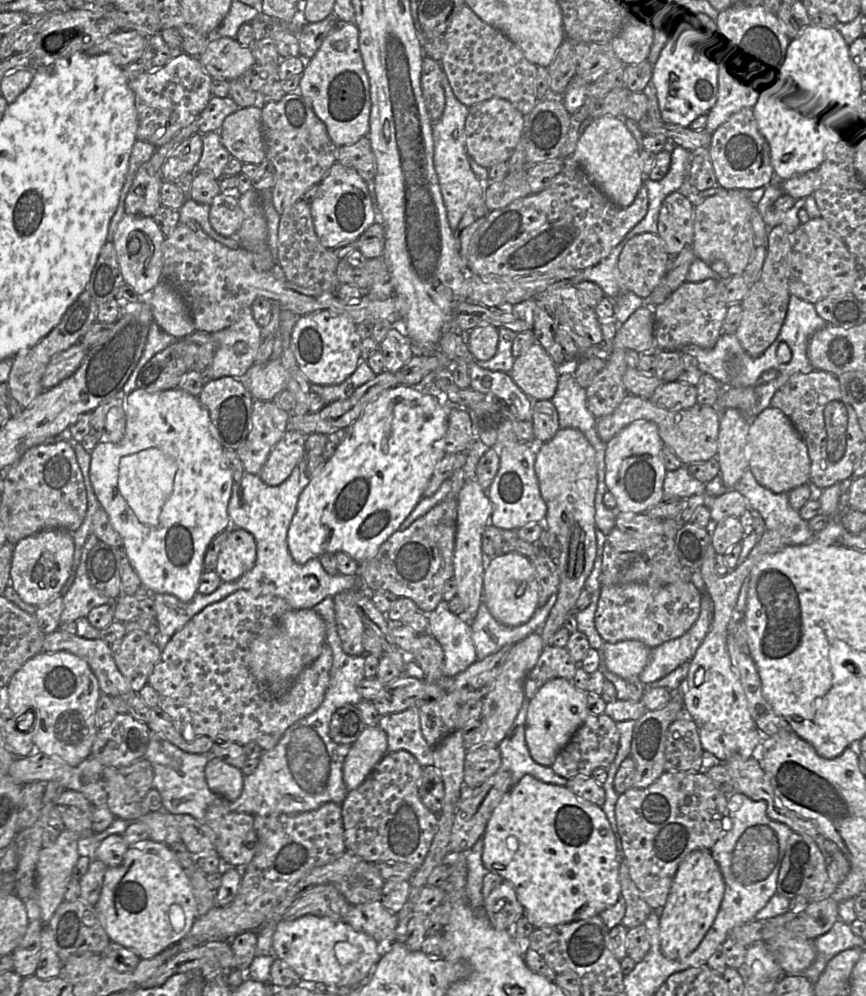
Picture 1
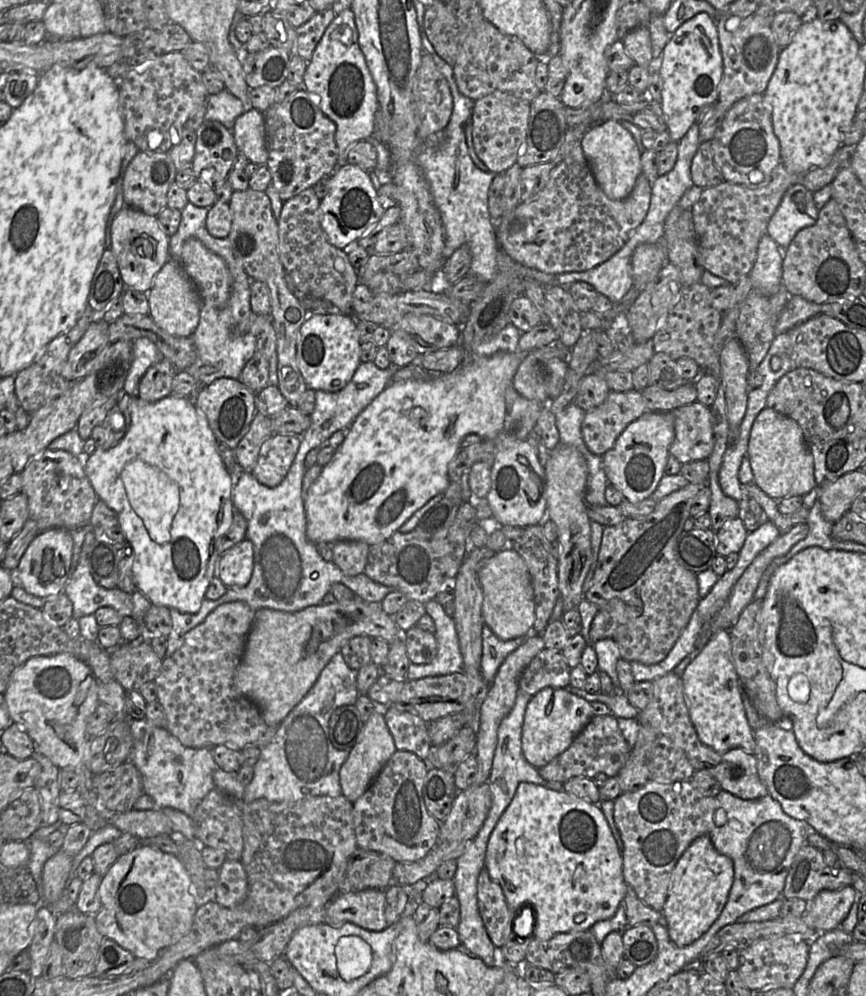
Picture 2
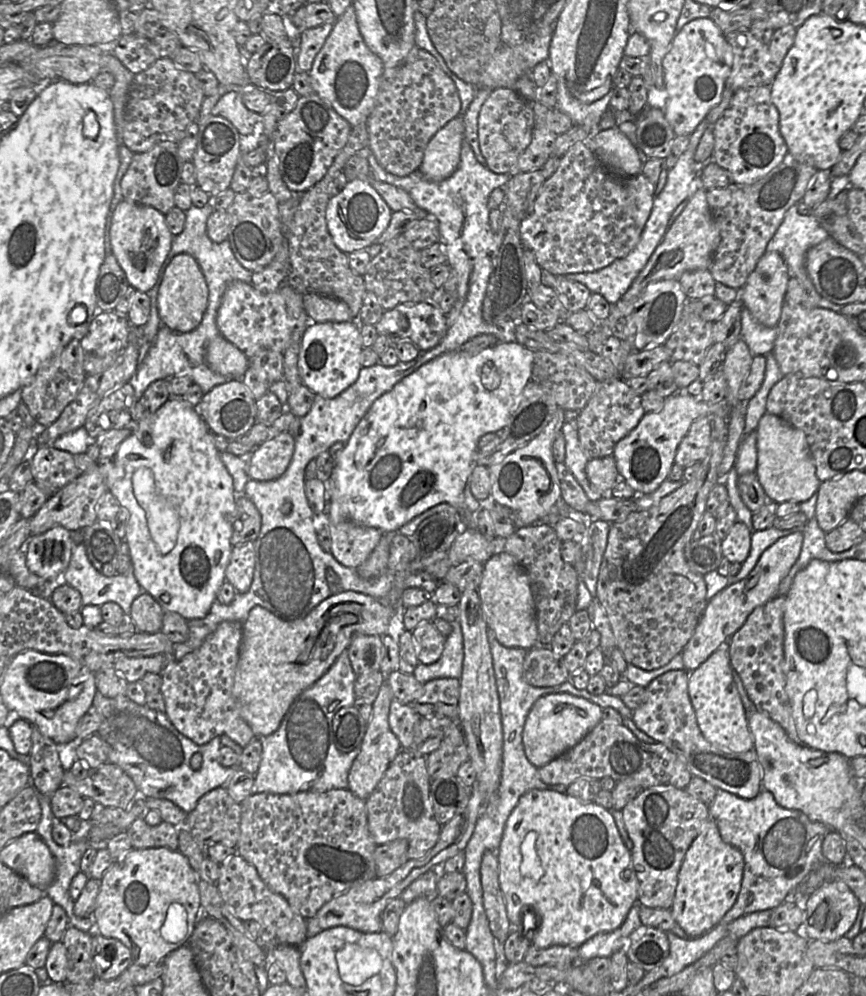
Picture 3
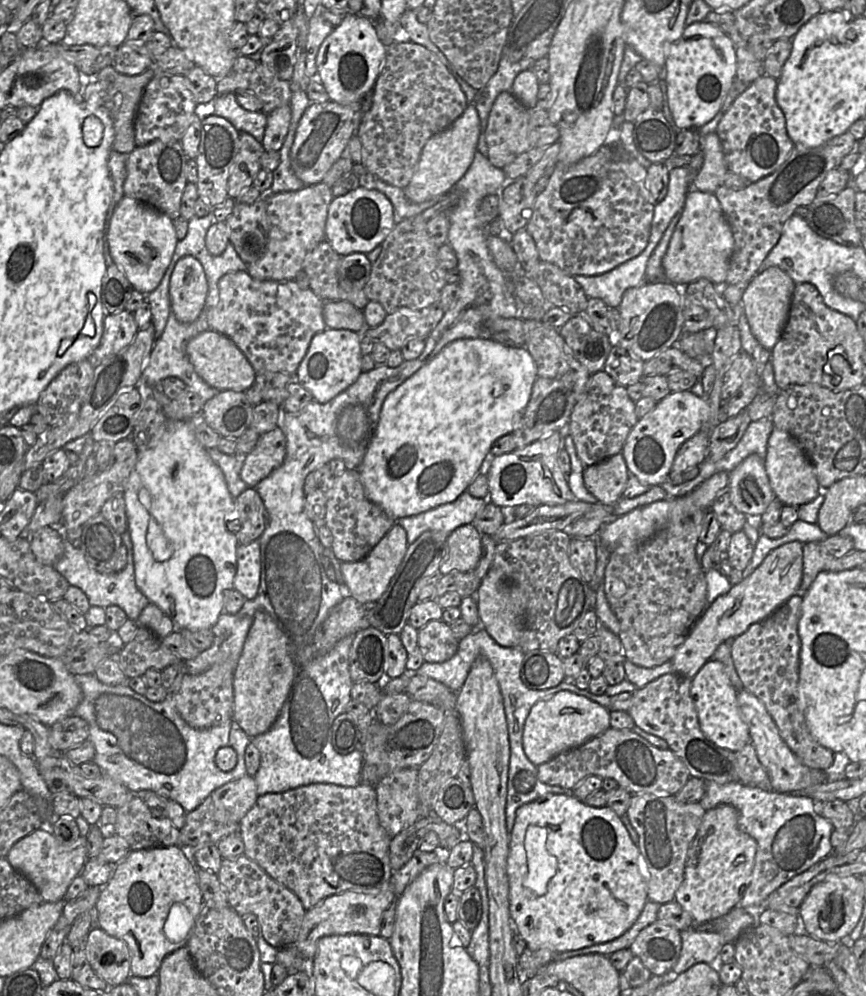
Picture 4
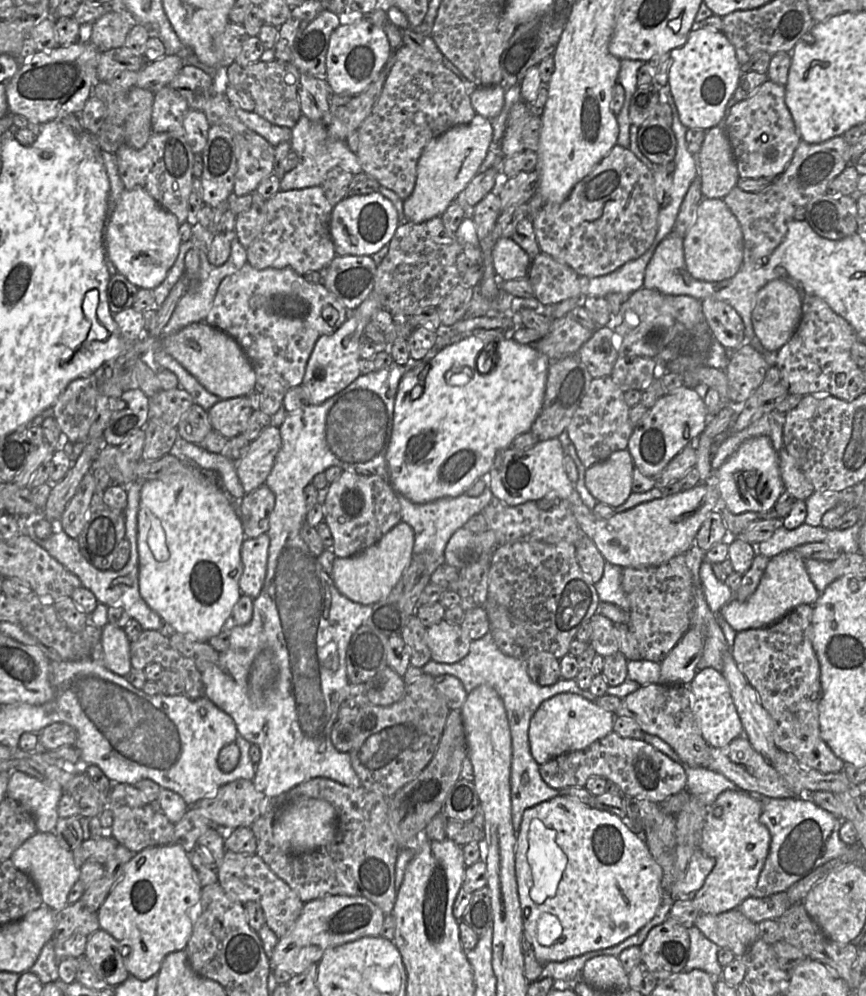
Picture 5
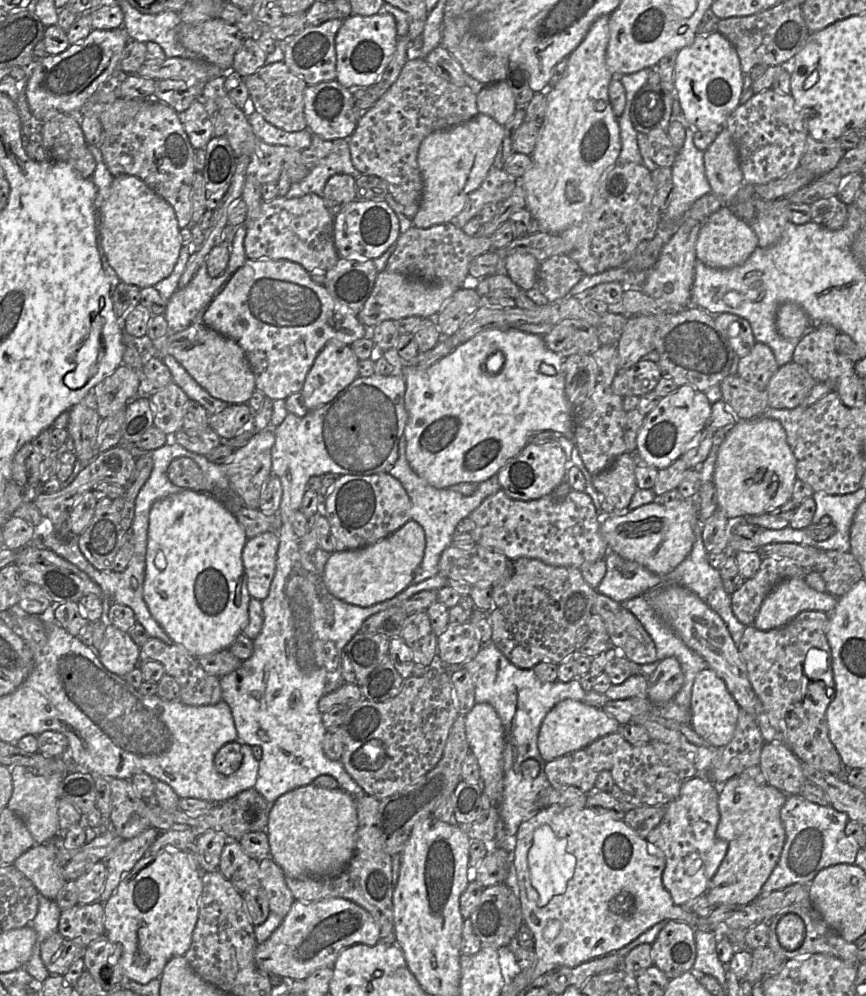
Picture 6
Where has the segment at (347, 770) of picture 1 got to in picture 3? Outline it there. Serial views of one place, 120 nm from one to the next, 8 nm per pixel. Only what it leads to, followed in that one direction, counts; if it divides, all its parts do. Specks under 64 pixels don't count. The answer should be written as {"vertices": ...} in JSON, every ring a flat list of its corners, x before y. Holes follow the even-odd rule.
{"vertices":[[384,679,379,693,372,704,372,715,367,723,365,735,360,744,360,752,354,759,348,773,348,789,361,799,367,799,377,786,389,764,401,751,401,745,397,736,391,731,388,715,393,694,390,686]]}

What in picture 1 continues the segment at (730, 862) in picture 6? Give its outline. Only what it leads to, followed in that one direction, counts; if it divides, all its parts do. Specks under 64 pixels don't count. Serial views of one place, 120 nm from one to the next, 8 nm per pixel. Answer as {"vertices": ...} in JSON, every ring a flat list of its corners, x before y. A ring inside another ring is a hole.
{"vertices":[[693,850,682,860,660,915,660,949,664,957,681,960,699,946,716,919,724,891,722,872,710,850]]}

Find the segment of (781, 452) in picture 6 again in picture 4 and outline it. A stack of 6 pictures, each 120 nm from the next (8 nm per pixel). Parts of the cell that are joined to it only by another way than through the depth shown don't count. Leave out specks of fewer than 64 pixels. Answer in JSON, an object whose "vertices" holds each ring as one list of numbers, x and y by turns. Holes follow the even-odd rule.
{"vertices":[[750,454,729,472,728,492,732,504,760,524,760,517,776,499,765,470,765,459]]}

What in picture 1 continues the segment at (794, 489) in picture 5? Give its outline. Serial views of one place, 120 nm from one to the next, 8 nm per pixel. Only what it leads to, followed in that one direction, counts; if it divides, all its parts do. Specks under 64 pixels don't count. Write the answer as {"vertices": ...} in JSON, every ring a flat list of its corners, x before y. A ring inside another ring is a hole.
{"vertices":[[771,406,752,419,748,433,749,470,756,481,774,493,789,492,810,482,810,458,807,447,790,419]]}

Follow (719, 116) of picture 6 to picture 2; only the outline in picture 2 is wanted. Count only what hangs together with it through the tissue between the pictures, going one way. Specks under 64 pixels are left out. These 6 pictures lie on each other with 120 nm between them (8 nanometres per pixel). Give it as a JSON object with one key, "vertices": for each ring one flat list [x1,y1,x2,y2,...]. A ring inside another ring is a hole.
{"vertices":[[699,12,682,23,672,33,663,49,659,68,661,79,661,108,671,141,678,142,695,123,704,106,713,105,718,98,718,86,723,74,715,19]]}

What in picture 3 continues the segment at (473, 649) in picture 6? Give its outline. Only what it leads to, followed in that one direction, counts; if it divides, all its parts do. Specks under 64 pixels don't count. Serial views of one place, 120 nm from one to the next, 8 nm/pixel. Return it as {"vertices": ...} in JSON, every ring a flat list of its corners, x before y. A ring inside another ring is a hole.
{"vertices":[[423,622,412,630,418,661,423,664,436,662,444,649,446,637,432,622]]}

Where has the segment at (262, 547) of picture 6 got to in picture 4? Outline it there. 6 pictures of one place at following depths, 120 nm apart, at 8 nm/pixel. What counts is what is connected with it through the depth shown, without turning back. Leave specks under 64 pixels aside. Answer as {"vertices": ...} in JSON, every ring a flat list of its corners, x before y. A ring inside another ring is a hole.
{"vertices":[[259,540,237,547,237,564,234,576,234,589,246,599,256,597,261,578,261,552]]}

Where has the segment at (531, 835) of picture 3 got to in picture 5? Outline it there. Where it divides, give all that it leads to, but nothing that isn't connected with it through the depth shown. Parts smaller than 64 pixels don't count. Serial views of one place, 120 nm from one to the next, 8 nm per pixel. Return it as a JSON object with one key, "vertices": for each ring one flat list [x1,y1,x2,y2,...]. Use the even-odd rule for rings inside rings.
{"vertices":[[560,795,524,811,520,831,516,835,515,873,523,918,523,931,530,935,532,950,537,961,542,965,549,962,565,961,591,951,618,945,636,934,655,916,664,893,661,886,663,874,661,867,650,854,645,841,632,832,623,820,609,812,589,807,576,799]]}

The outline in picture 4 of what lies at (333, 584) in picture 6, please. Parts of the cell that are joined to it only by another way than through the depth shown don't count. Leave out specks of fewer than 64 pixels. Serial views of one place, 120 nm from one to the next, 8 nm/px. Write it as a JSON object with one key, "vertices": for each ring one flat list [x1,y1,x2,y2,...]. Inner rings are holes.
{"vertices":[[394,523,364,558,353,562,341,562,340,570,343,584,348,594,361,603,376,602,388,587,406,553,407,547,405,529,401,525]]}

